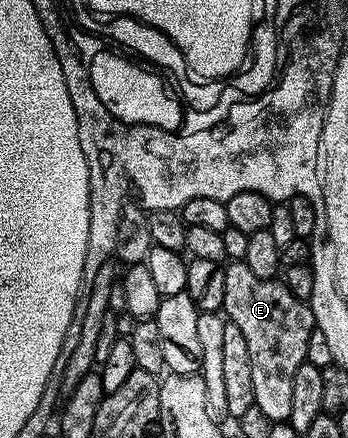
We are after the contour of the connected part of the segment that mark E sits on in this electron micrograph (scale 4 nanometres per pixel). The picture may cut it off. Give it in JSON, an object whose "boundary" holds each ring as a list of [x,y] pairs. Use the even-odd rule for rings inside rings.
{"boundary":[[[244,262],[230,263],[225,268],[225,281],[227,290],[223,312],[228,323],[239,326],[239,330],[243,330],[243,338],[247,338],[247,354],[251,354],[251,390],[255,390],[253,403],[256,411],[261,411],[269,422],[288,421],[297,403],[295,373],[299,371],[300,364],[306,363],[308,339],[315,329],[313,311],[280,279],[259,278]]]}

